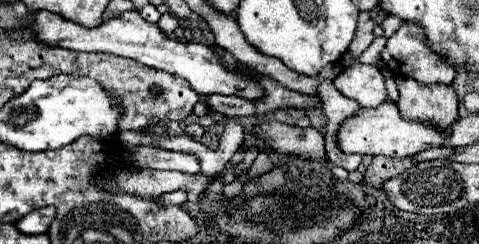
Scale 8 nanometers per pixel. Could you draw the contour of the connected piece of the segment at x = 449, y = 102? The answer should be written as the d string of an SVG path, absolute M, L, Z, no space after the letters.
M396 78L400 100L398 110L404 120L416 120L438 128L442 132L450 130L458 120L458 98L452 86L434 84L432 88L420 88L414 80Z

